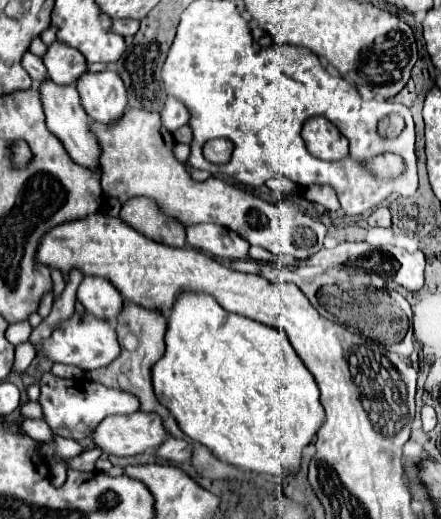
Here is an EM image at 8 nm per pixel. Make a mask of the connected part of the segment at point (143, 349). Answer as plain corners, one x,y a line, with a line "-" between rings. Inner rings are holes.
124,301
124,307
122,307
122,311
120,311
120,315
116,319
116,331
118,331
118,341
120,341
118,359
114,359
110,365
106,365
102,369
94,369
94,371
86,373
86,377
96,381
96,383
102,383
106,387
128,391
128,393
136,395
142,401
142,411
156,411
158,415
162,415
166,427
168,427
168,433
172,437
182,437
182,439
190,441
180,431
180,427
176,425
176,421
168,413
168,409
158,403
158,399
154,397
154,391
152,391
152,381
150,381
150,369
160,359
160,355
164,353
166,317
160,311
156,311
156,309
146,309
146,307
140,307
136,303
126,303
-
130,339
136,339
136,347
132,347
132,343
128,343

